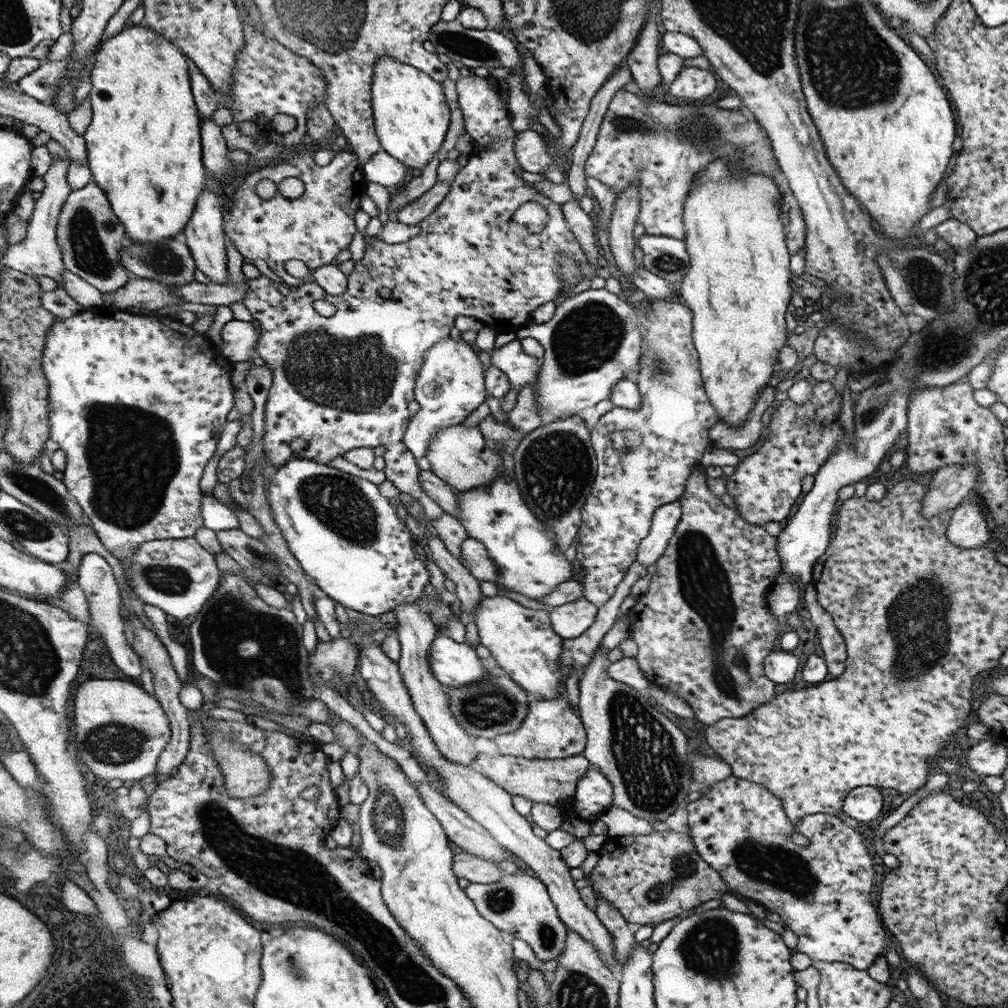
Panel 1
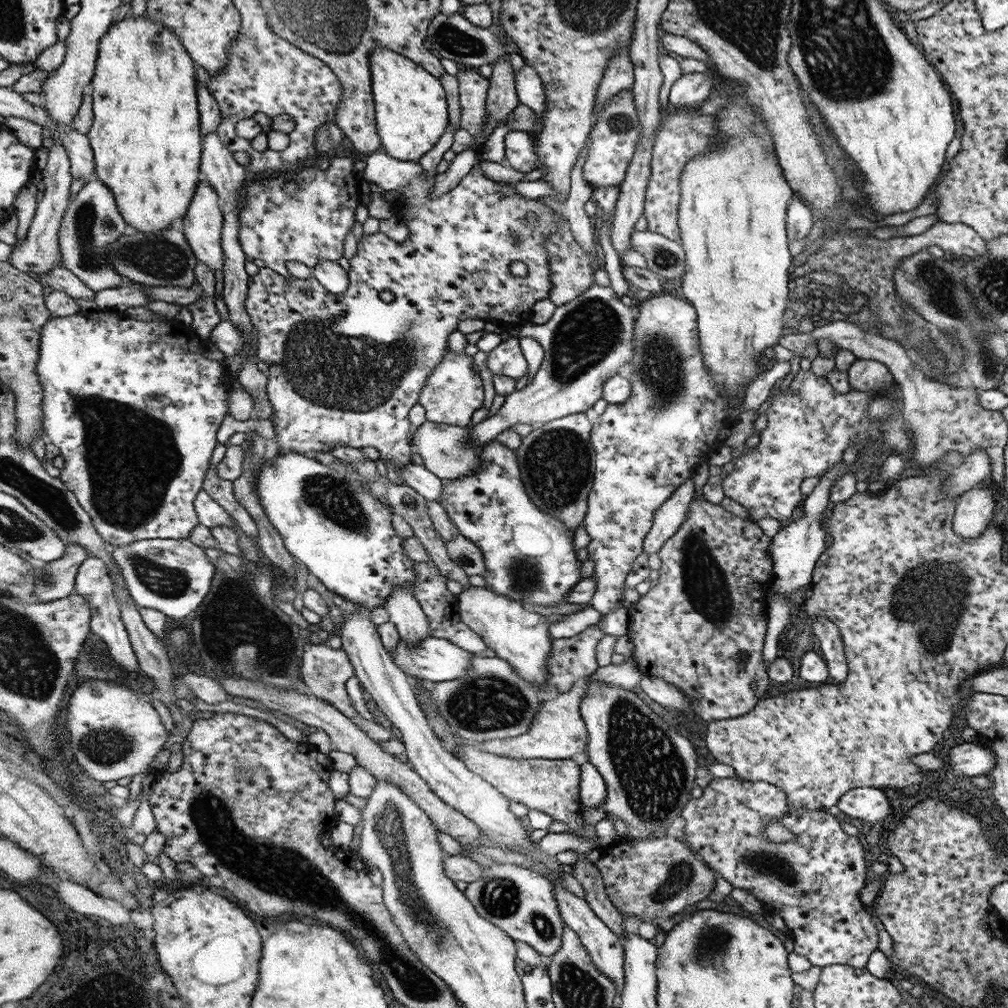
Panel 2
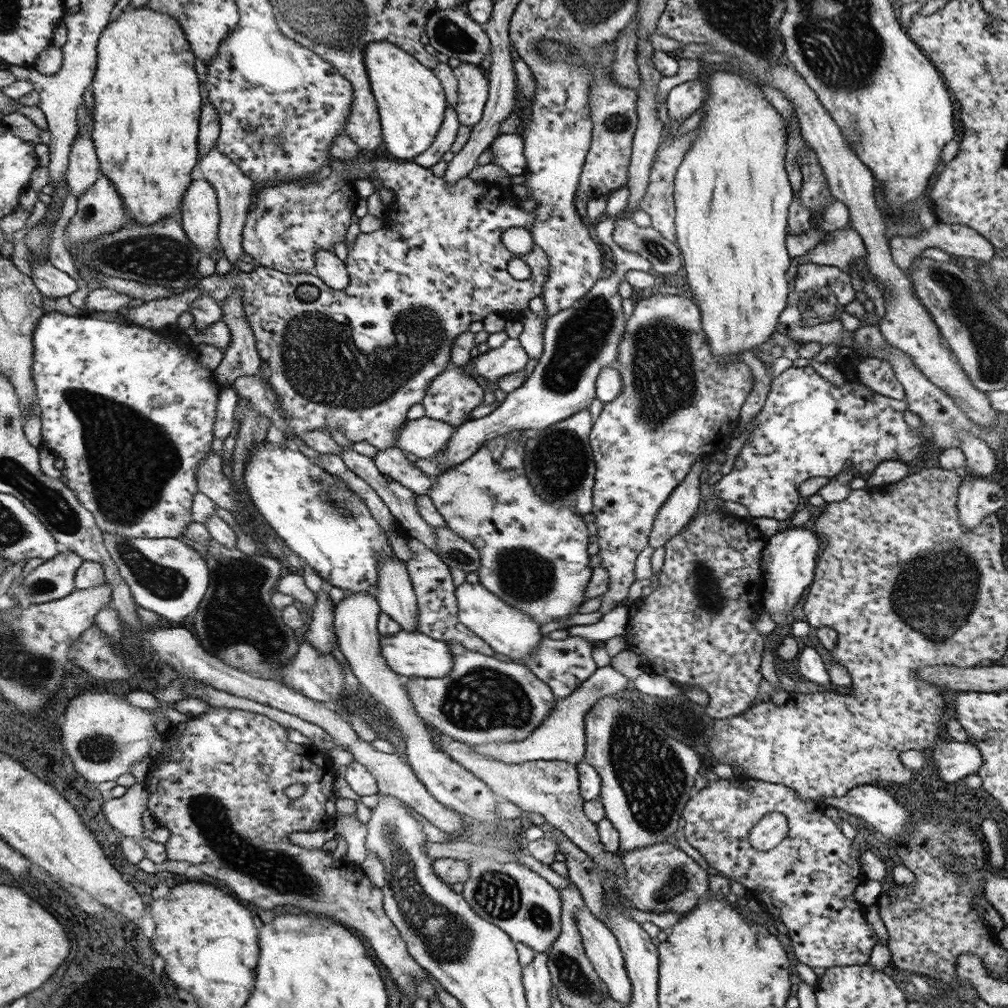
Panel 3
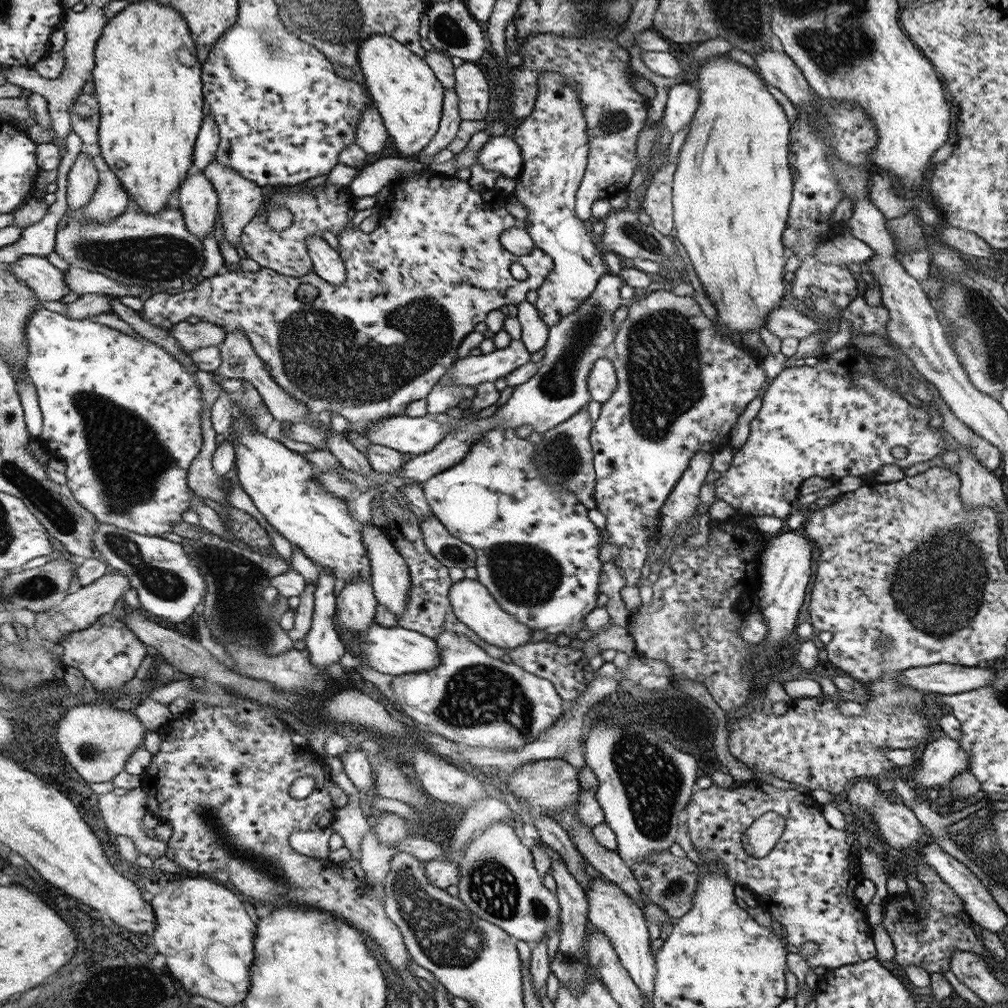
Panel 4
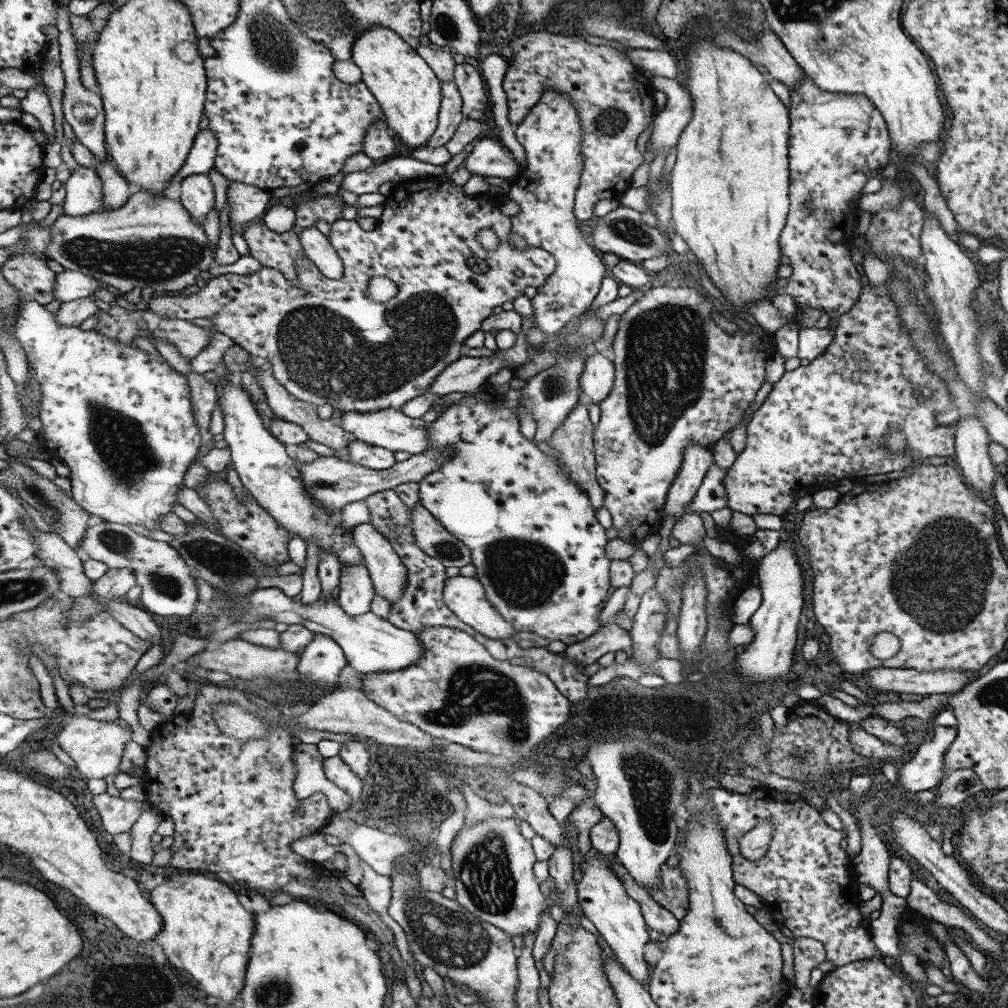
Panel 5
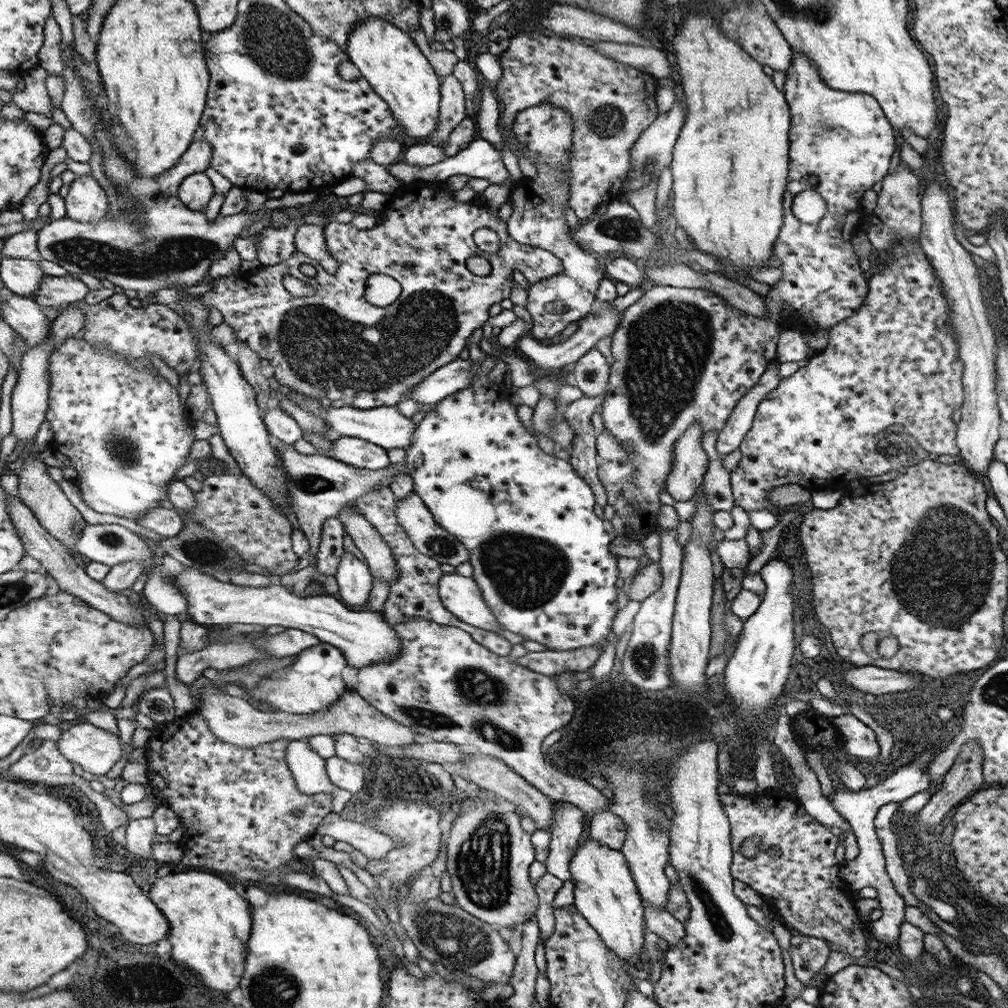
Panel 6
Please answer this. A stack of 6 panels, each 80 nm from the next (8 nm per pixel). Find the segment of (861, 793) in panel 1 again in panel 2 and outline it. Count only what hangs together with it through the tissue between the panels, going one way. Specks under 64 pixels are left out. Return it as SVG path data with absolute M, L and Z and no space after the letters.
M876 787L852 788L842 794L835 805L843 814L852 818L884 824L886 832L894 814L882 788Z

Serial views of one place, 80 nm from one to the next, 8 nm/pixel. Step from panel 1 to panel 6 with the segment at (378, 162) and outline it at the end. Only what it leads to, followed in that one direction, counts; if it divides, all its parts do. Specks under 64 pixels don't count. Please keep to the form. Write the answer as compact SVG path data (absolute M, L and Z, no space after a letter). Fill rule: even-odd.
M415 180L410 183L401 183L397 192L393 194L392 200L388 206L381 213L380 221L371 230L358 230L351 223L338 223L330 222L328 226L323 228L323 232L326 240L326 247L328 247L328 253L332 255L332 259L338 260L338 270L335 274L324 272L320 263L316 259L308 258L302 252L296 252L292 254L292 258L288 258L287 261L280 262L276 266L263 266L255 274L231 274L230 276L223 276L218 280L214 280L212 283L212 289L208 293L200 296L200 304L212 306L222 313L223 321L227 322L234 331L235 337L237 336L244 344L247 344L254 352L257 352L261 359L267 359L270 365L274 368L274 379L273 382L288 387L290 391L296 391L306 396L319 400L321 398L329 398L334 405L340 406L351 406L358 407L360 409L378 409L381 406L396 406L400 400L404 400L406 393L411 393L412 389L415 389L416 385L419 385L423 381L423 378L430 376L444 366L452 363L452 360L458 359L458 354L464 350L466 346L466 338L476 330L476 328L482 328L482 324L490 318L486 316L486 312L490 310L492 304L500 303L505 299L510 299L510 292L512 292L512 284L516 282L512 277L512 271L517 270L522 272L526 277L527 282L532 284L538 284L540 280L549 279L551 276L562 272L563 263L560 262L556 255L551 254L548 250L538 249L525 249L524 246L520 245L519 242L508 236L508 230L506 230L506 224L498 224L498 215L496 218L490 216L490 212L486 208L478 208L472 203L462 203L460 201L454 201L453 190L448 186L439 183L427 182L424 180ZM480 228L489 228L494 232L498 233L500 237L500 249L496 254L488 254L488 252L482 252L477 250L477 247L473 242L473 234ZM479 256L485 258L490 265L492 265L492 271L486 276L474 275L468 270L466 261L470 257ZM303 264L308 264L316 269L316 275L314 277L306 276L300 272L300 267ZM289 274L294 278L304 282L311 288L311 296L308 297L294 297L290 295L284 288L282 281L285 276ZM371 274L385 274L391 276L396 280L401 287L401 294L397 302L394 302L384 308L379 306L372 306L367 303L365 298L365 288L368 277Z

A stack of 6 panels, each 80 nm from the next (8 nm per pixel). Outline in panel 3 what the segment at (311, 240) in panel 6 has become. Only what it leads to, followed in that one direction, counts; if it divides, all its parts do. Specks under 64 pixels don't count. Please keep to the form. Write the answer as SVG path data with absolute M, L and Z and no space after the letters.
M320 250L313 273L332 290L344 290L349 286L349 274L345 262L342 262L335 252Z

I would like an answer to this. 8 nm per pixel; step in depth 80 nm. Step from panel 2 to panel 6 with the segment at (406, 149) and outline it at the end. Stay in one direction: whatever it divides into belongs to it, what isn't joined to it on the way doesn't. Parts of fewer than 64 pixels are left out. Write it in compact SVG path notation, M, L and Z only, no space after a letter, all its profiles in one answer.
M366 18L350 32L346 51L361 76L388 102L393 115L408 136L418 140L436 130L441 105L440 80L406 31L384 18Z

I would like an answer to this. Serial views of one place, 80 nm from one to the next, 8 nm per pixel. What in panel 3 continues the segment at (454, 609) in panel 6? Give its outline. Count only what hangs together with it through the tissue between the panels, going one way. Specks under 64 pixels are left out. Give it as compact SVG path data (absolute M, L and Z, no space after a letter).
M465 581L455 588L457 598L458 618L472 632L483 638L494 650L514 662L527 661L536 649L539 642L543 640L540 634L538 619L532 618L530 614L524 614L519 607L504 602L499 595L492 594L483 584Z

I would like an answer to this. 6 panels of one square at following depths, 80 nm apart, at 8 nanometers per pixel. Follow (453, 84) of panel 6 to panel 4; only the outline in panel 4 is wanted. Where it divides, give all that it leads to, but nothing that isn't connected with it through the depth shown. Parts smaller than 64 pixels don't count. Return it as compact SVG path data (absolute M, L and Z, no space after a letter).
M448 89L444 97L444 114L443 121L439 122L439 130L434 136L434 140L428 144L427 148L414 156L415 160L421 163L430 164L433 162L433 156L454 140L460 123L462 122L459 115L459 98L455 89Z

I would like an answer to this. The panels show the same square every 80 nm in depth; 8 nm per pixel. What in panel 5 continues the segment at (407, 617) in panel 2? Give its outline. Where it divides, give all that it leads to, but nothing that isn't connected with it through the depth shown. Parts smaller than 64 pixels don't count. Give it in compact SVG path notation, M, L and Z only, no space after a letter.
M370 522L354 526L351 534L363 553L375 592L395 603L407 583L407 568L388 539Z

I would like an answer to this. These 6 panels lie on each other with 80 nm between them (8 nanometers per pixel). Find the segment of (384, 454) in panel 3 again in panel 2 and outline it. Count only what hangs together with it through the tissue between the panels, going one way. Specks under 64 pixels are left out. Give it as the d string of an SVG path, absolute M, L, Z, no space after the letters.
M408 463L403 469L398 469L396 475L403 478L403 484L413 488L427 502L442 504L442 489L444 480L438 478L423 464Z

